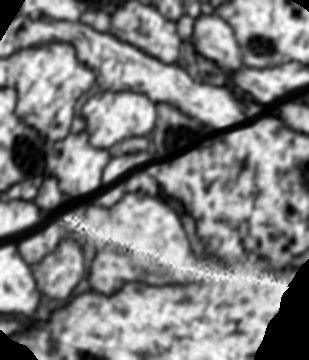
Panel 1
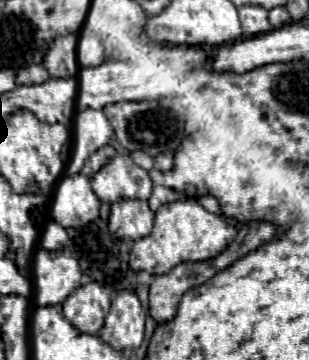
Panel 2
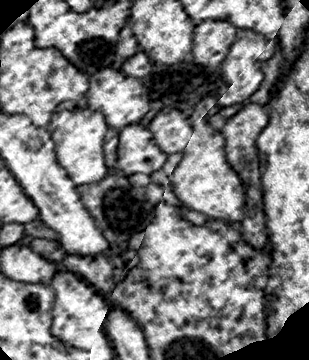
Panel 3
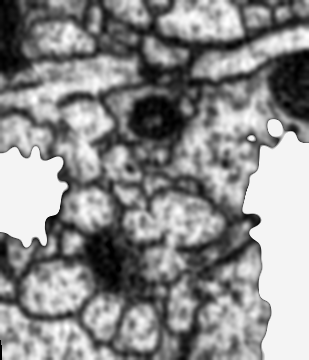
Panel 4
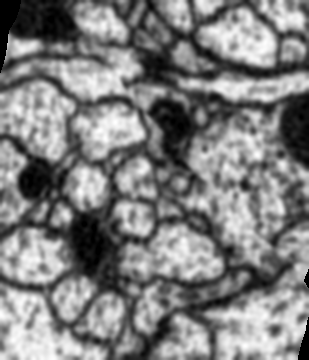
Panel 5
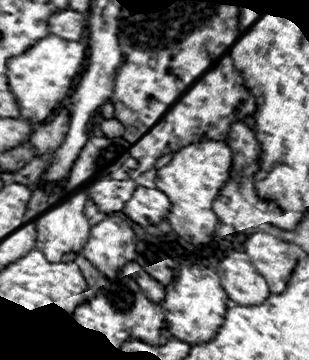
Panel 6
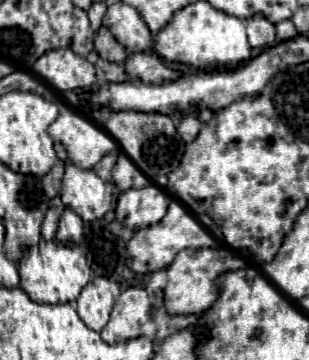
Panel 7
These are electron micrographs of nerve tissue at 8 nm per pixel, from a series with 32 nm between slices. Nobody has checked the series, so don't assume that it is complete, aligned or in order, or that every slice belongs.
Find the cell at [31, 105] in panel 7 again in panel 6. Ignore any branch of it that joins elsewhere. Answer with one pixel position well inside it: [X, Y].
[31, 290]

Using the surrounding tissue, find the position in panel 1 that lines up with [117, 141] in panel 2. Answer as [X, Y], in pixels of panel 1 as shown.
[153, 140]

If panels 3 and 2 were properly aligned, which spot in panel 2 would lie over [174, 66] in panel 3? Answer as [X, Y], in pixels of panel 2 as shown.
[82, 263]

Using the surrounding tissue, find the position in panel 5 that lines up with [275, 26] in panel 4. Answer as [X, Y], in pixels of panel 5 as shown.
[307, 65]

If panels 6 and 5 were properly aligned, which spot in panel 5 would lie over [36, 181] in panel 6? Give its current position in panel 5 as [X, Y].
[137, 50]

